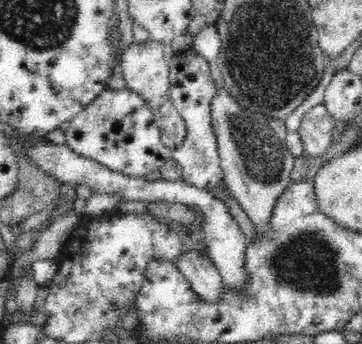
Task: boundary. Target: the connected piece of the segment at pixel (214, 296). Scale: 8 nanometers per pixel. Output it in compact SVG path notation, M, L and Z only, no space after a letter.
M185 252L176 261L176 266L188 279L190 290L203 302L216 304L222 300L224 283L210 256L201 252Z

